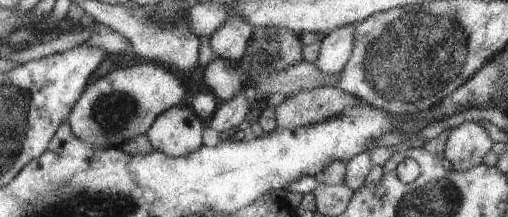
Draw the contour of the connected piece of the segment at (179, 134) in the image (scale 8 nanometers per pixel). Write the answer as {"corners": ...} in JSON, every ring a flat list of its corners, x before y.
{"corners":[[171,107,149,127,145,134,154,150,165,155,191,155,201,147,203,121,186,107]]}

